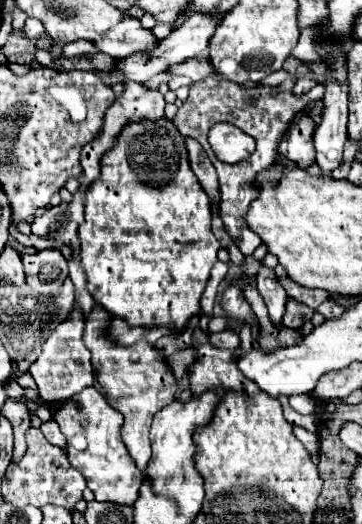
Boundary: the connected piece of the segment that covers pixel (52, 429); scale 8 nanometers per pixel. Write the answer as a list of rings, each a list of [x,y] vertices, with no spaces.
[[[54,418],[48,420],[48,422],[42,422],[40,430],[44,432],[44,436],[46,436],[46,440],[48,440],[50,444],[54,444],[54,446],[62,446],[62,450],[66,450],[66,442],[64,442],[62,432],[60,432],[60,428],[58,428],[58,424],[56,424]]]

